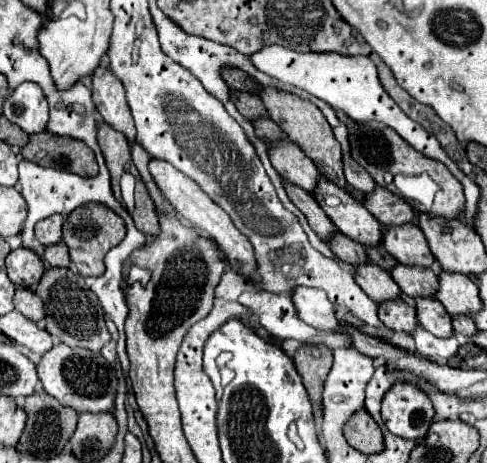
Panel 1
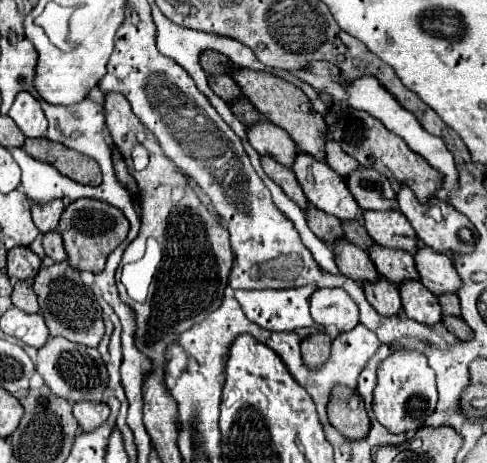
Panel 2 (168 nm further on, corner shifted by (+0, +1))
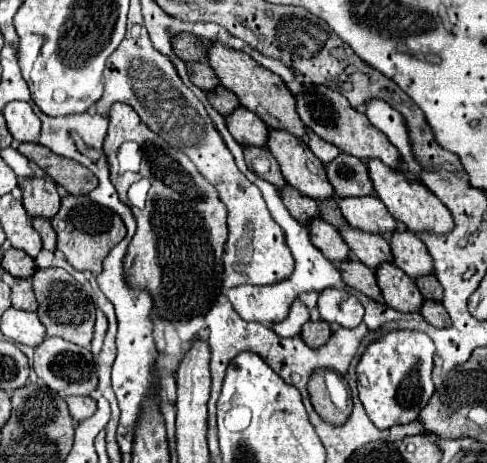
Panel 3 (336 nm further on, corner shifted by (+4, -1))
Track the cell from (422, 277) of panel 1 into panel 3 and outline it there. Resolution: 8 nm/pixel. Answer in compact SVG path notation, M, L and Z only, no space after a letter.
M347 226L347 230L339 230L339 232L345 244L349 246L351 254L355 254L355 258L359 258L359 262L369 266L371 270L375 270L375 266L379 266L381 262L393 262L391 248L381 234L363 232L353 226Z

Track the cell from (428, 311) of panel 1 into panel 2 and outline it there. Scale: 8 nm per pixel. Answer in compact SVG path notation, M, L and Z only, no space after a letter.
M405 280L399 286L399 294L403 300L403 312L425 326L435 326L443 320L443 312L437 296L433 296L421 282Z

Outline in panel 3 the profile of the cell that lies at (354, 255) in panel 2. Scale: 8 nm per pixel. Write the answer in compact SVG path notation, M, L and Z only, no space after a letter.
M313 218L307 228L311 228L309 238L315 244L315 248L319 248L323 252L323 256L331 262L341 262L349 258L349 248L343 242L341 234L335 230L335 226L331 226L329 222L323 222L321 218Z

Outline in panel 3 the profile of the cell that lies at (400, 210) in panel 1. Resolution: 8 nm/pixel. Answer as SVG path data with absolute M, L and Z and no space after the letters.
M341 152L335 160L331 160L325 166L327 178L335 190L335 198L343 196L367 196L373 192L373 184L367 176L365 164L351 156Z

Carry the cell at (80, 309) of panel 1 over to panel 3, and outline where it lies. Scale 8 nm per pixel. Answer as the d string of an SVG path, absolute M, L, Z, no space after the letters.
M37 268L33 274L33 290L39 302L39 320L47 328L47 336L59 336L67 342L87 346L93 338L93 324L95 324L95 306L89 294L81 290L81 284L65 272L63 268Z

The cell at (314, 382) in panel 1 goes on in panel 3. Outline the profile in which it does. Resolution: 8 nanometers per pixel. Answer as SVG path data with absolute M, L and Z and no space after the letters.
M319 320L319 322L307 322L307 326L303 326L301 330L301 338L305 340L307 346L311 348L317 348L317 346L323 346L331 336L331 328L327 322Z

